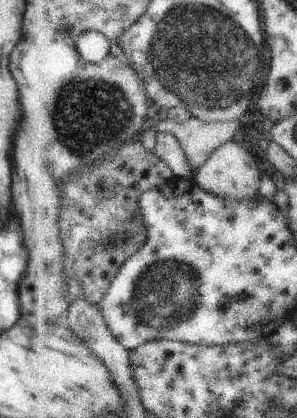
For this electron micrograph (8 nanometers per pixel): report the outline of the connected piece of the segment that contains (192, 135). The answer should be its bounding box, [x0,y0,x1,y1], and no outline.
[153,118,240,173]

